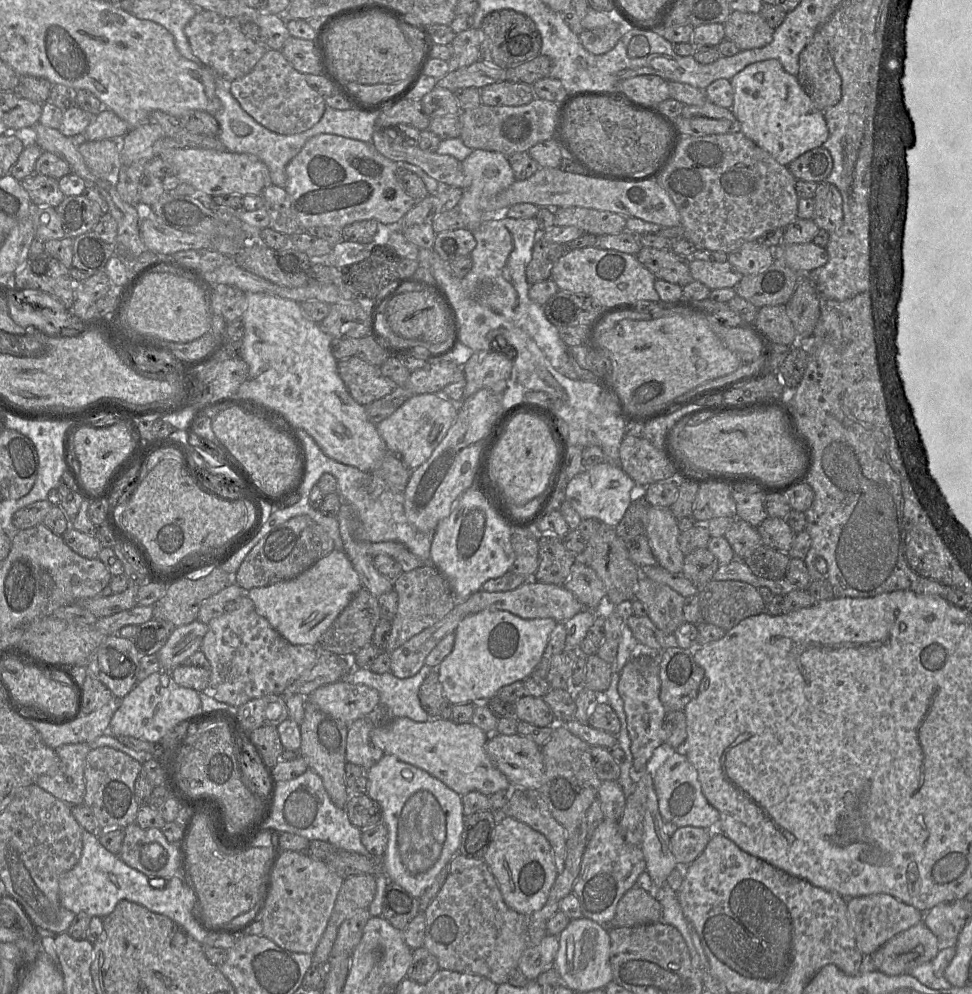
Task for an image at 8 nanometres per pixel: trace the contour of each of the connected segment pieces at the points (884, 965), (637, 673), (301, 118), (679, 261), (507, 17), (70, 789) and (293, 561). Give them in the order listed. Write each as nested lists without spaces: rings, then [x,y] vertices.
[[[921,921],[895,935],[866,957],[866,965],[889,976],[901,975],[932,960],[941,946],[936,935]]]
[[[637,643],[633,656],[620,672],[618,693],[624,703],[630,749],[635,772],[644,772],[654,750],[664,743],[663,721],[666,710],[660,700],[660,654],[656,650]]]
[[[268,49],[247,75],[233,80],[230,91],[245,112],[259,124],[278,134],[293,135],[309,130],[322,118],[325,97],[311,88],[281,51]]]
[[[641,247],[636,255],[656,279],[686,286],[694,279],[690,273],[690,257],[683,257],[672,250],[656,249],[653,247]]]
[[[512,9],[493,11],[483,19],[480,29],[480,59],[489,65],[509,69],[540,55],[540,32],[534,21],[522,13]]]
[[[63,744],[54,750],[59,758],[57,771],[39,776],[35,784],[71,807],[82,804],[85,796],[84,766],[90,745]]]
[[[307,515],[295,516],[273,528],[247,553],[233,582],[244,591],[293,579],[335,549],[333,540],[322,526]]]

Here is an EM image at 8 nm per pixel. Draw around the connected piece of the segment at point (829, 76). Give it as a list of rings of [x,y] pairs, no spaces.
[[[821,27],[800,53],[796,77],[820,110],[830,108],[840,101],[841,77],[834,65],[828,43],[821,34]]]

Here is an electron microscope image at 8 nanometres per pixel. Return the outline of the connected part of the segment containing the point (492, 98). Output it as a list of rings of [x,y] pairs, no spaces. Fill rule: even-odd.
[[[502,81],[480,89],[481,102],[489,106],[520,106],[535,98],[532,85]]]

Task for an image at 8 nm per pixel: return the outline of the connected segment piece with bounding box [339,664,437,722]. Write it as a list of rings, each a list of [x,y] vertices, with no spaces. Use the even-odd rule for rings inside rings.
[[[424,664],[414,676],[400,679],[390,672],[378,674],[369,669],[353,668],[339,681],[363,684],[377,690],[380,704],[386,706],[395,718],[426,722],[430,717],[421,707],[418,692],[424,679],[436,669]]]

